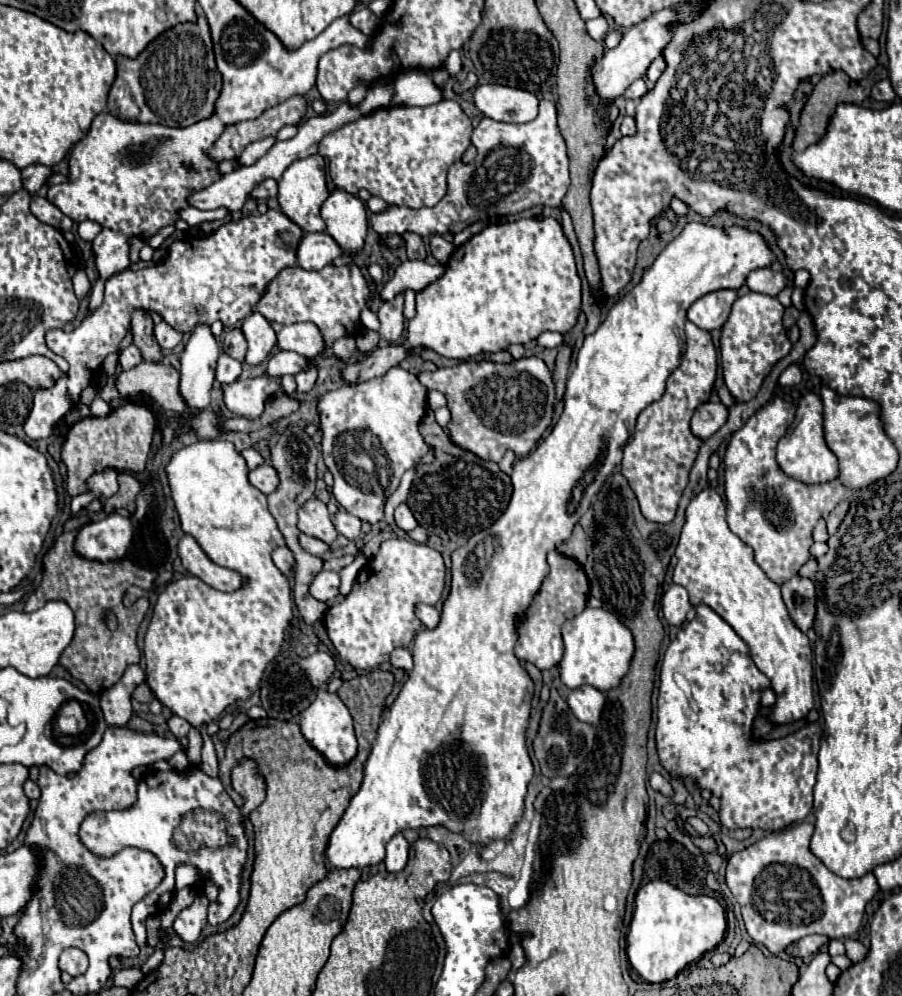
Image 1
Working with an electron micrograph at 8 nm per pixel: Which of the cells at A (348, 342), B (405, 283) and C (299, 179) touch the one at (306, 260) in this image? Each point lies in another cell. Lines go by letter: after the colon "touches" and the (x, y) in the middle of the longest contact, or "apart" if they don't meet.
A: apart
B: apart
C: touches (315, 231)

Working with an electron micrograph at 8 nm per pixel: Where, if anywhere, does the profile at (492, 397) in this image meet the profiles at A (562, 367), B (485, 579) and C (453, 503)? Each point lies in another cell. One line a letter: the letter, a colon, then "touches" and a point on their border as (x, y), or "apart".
A: touches (554, 387)
B: touches (530, 452)
C: touches (468, 449)

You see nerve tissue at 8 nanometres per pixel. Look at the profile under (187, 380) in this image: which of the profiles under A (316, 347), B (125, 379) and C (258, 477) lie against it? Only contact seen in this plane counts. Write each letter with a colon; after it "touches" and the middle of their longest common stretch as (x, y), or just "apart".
A: apart
B: touches (181, 391)
C: apart

